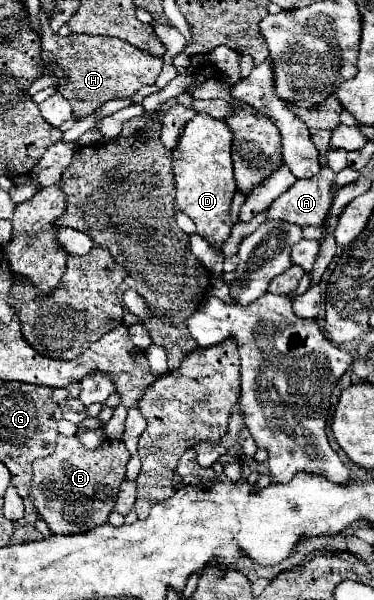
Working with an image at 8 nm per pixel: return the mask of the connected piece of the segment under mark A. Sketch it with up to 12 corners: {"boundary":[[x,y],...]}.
{"boundary":[[335,172],[297,180],[267,218],[321,226],[331,208]]}

